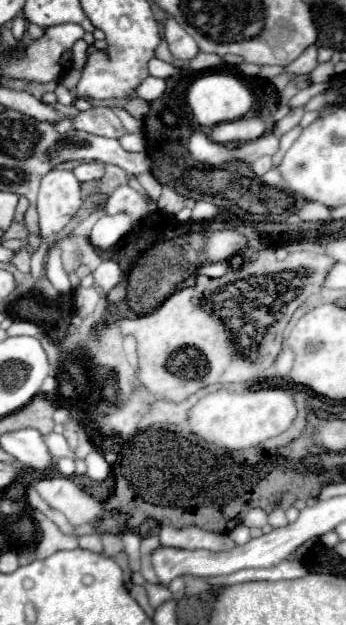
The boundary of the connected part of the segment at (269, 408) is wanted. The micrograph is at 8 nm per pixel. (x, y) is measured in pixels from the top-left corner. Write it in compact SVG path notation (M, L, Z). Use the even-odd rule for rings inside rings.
M260 389L260 391L216 391L198 401L188 417L190 429L206 441L226 449L248 449L258 443L284 433L296 417L296 403L284 389Z

